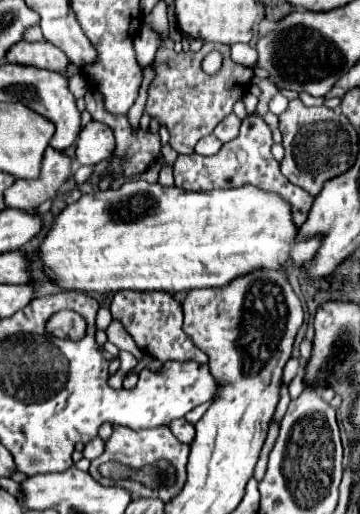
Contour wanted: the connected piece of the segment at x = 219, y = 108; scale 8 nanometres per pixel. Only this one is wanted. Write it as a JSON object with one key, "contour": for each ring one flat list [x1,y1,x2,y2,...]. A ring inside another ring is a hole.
{"contour":[[204,43,204,47,198,53,192,53,192,51,176,53,172,47,162,45,156,53,152,69,154,69,154,79,148,85,148,99,146,99,144,113,154,117,160,125,168,129,170,147,176,153,184,153,184,155,194,153,194,145,198,143,198,139,210,135,214,127,226,115,232,113,234,103,244,97,250,85,248,79,254,77,252,69,248,69,246,65,234,63,230,59,230,47,222,43],[212,49,218,49,224,55,222,71,216,77,206,75,200,67,204,55]]}

